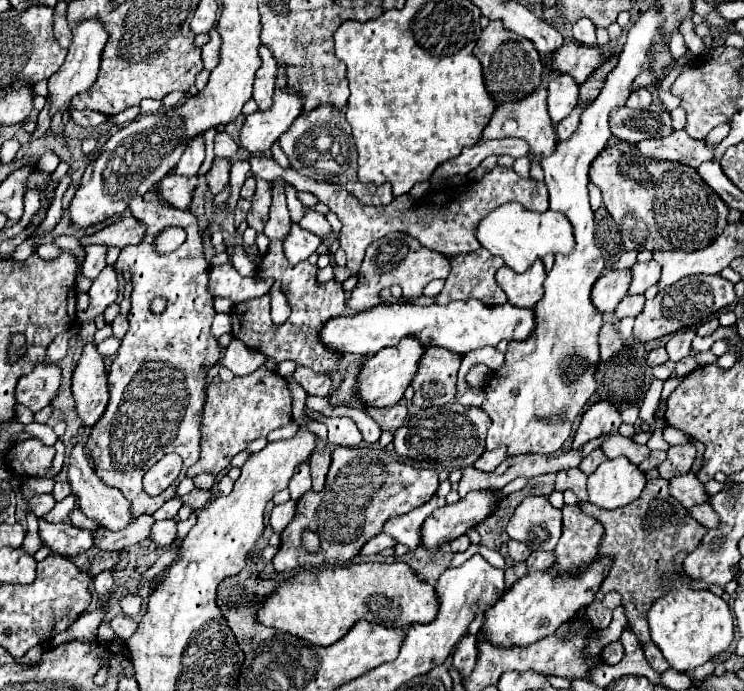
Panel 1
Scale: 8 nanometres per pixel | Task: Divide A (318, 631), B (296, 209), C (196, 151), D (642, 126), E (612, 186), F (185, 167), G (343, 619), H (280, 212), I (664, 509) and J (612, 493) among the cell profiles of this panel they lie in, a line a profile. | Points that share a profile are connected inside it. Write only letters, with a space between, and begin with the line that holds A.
A G
B
C F
D
E
H
I
J

